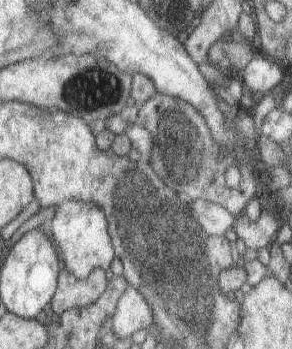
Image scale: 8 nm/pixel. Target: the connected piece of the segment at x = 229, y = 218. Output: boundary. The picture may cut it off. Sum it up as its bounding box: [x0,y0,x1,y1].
[190,200,236,236]

